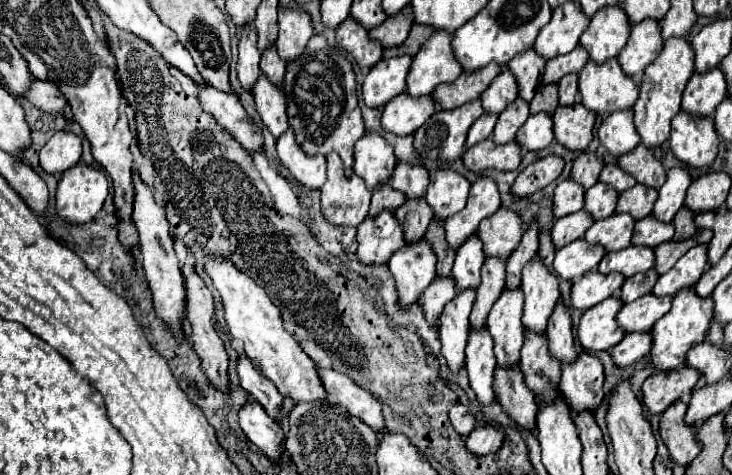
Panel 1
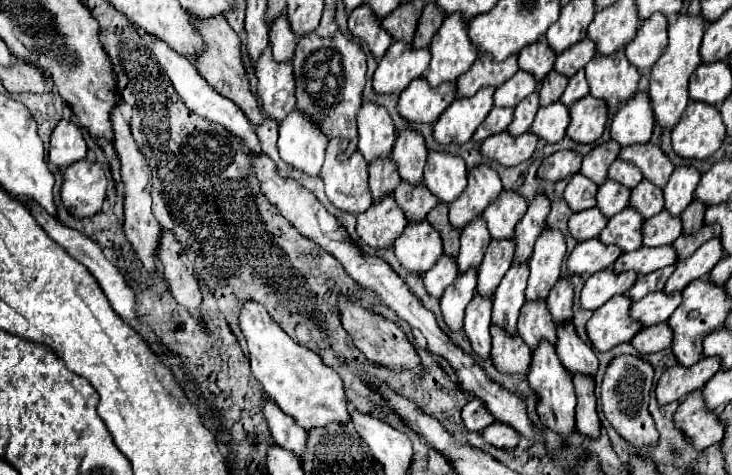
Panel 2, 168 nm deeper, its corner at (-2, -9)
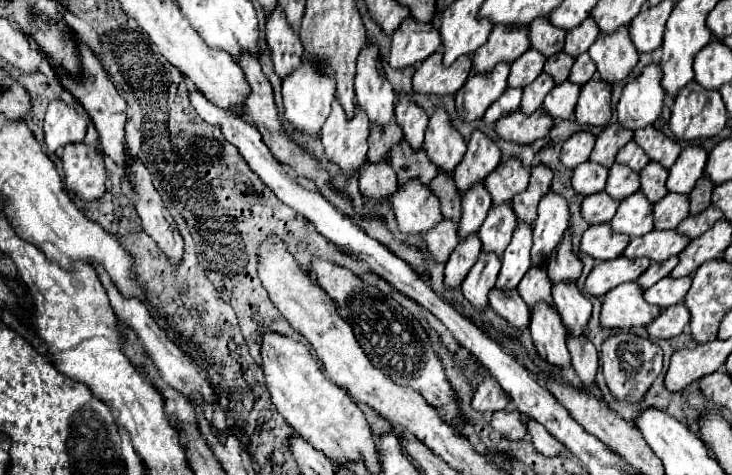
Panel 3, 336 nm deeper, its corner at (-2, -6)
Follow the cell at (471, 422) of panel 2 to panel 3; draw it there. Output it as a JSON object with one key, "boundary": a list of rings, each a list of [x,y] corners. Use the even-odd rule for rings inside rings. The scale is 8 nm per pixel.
{"boundary":[[[486,375],[484,381],[476,387],[476,395],[472,399],[472,407],[476,411],[502,411],[502,409],[508,409],[510,407],[510,397],[506,391],[500,389],[498,381],[494,381],[494,377]]]}

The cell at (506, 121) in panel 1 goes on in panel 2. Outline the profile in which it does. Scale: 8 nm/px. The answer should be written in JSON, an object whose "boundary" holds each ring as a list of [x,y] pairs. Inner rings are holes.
{"boundary":[[[538,94],[526,96],[526,98],[514,108],[514,118],[512,118],[510,126],[508,126],[508,134],[516,138],[516,136],[528,132],[530,126],[532,126],[532,122],[534,122],[534,116],[536,116],[538,108],[540,108],[540,106],[538,106]]]}

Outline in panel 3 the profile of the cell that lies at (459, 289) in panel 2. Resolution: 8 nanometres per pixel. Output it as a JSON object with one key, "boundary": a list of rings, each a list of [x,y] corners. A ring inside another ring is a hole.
{"boundary":[[[474,233],[474,237],[466,237],[466,241],[460,239],[454,253],[446,261],[446,279],[444,279],[444,283],[448,287],[458,287],[466,279],[472,265],[478,261],[480,251],[482,251],[482,241],[480,241],[478,233]]]}

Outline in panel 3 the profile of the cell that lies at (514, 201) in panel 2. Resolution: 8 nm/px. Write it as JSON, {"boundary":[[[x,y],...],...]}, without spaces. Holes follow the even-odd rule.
{"boundary":[[[510,157],[508,161],[502,161],[490,177],[486,177],[486,189],[492,195],[494,205],[500,205],[504,201],[512,201],[512,197],[526,189],[530,171],[522,167],[522,163],[516,157]]]}

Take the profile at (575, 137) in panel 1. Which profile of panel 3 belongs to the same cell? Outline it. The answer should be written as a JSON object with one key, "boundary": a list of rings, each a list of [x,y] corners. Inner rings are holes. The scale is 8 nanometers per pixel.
{"boundary":[[[590,79],[590,83],[582,85],[576,105],[576,121],[606,127],[610,123],[610,91],[612,85],[604,83],[602,79]]]}

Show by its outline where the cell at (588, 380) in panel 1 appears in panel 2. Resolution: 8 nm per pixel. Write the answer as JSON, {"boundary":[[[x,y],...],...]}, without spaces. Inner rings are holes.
{"boundary":[[[564,324],[564,326],[558,326],[556,330],[558,330],[556,354],[562,362],[562,366],[572,376],[582,374],[582,376],[594,378],[598,372],[598,358],[596,358],[594,350],[578,338],[574,324]]]}

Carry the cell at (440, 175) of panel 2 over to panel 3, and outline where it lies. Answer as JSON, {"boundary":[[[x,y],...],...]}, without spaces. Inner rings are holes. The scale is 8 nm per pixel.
{"boundary":[[[434,107],[426,129],[424,149],[428,159],[444,173],[454,173],[458,161],[462,161],[466,153],[466,141],[452,127],[450,115],[444,111],[444,107]]]}

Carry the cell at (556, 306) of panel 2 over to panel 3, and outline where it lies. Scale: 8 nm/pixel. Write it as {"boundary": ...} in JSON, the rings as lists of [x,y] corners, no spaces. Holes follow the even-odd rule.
{"boundary":[[[570,225],[566,229],[566,237],[562,237],[562,241],[558,243],[558,249],[554,249],[554,255],[550,255],[550,261],[546,267],[552,283],[576,281],[580,277],[584,263],[578,259],[578,255],[572,249]]]}

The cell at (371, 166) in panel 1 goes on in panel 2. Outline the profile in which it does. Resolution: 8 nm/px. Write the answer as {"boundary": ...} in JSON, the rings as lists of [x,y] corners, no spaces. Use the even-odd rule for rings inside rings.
{"boundary":[[[362,104],[358,112],[358,152],[366,164],[378,158],[390,158],[396,136],[388,112],[376,104]]]}

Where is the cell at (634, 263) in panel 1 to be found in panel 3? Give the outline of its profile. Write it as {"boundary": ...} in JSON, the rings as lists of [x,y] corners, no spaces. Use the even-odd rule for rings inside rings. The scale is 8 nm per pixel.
{"boundary":[[[652,229],[650,233],[632,239],[630,245],[624,249],[624,255],[650,257],[652,261],[666,261],[668,257],[678,255],[688,243],[690,243],[690,237],[682,237],[682,233],[678,233],[676,229],[672,231]]]}

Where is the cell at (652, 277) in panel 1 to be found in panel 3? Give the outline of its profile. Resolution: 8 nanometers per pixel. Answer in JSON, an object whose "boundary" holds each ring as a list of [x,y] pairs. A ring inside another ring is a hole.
{"boundary":[[[670,257],[670,259],[662,261],[662,263],[652,263],[652,265],[642,273],[642,277],[638,277],[636,283],[638,283],[642,289],[650,289],[656,281],[660,281],[662,277],[666,277],[676,265],[678,265],[678,257]]]}

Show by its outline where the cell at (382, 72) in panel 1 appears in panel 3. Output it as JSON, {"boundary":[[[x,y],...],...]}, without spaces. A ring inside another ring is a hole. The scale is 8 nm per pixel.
{"boundary":[[[406,17],[402,25],[392,33],[390,65],[402,69],[408,65],[422,63],[440,47],[440,33],[432,23],[422,23],[414,21],[414,17]]]}

